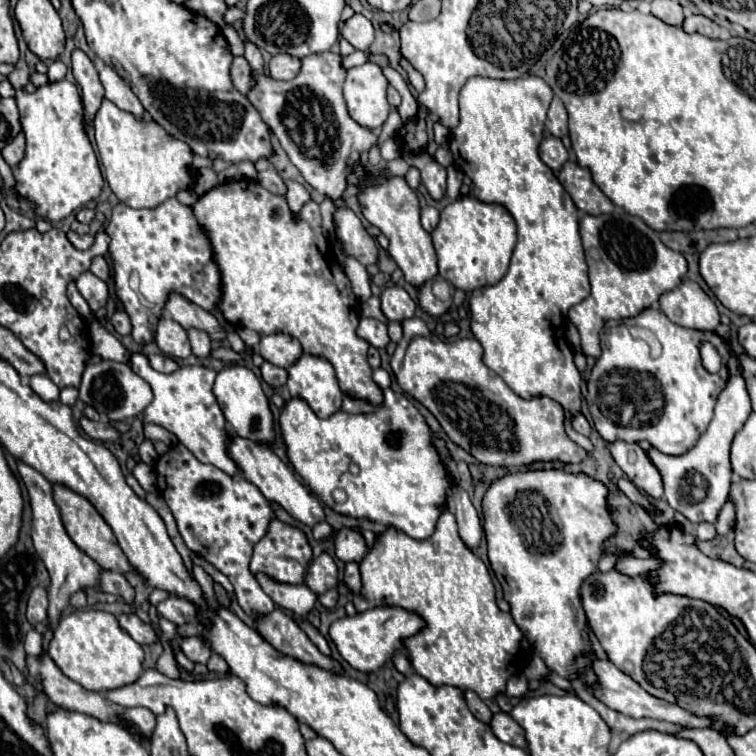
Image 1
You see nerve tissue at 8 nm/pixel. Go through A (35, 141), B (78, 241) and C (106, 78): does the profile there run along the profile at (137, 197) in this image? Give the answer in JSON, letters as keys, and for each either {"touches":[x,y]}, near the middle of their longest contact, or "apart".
{"A":{"touches":[98,160]},"B":"apart","C":{"touches":[123,110]}}

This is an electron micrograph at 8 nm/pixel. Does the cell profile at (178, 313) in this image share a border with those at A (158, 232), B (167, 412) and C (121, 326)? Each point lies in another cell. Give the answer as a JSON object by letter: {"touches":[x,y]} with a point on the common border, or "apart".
{"A":{"touches":[186,298]},"B":"apart","C":"apart"}

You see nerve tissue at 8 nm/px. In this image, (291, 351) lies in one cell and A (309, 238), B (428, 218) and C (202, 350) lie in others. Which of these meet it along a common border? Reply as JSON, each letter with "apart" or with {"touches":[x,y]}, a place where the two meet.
{"A":{"touches":[286,334]},"B":"apart","C":"apart"}

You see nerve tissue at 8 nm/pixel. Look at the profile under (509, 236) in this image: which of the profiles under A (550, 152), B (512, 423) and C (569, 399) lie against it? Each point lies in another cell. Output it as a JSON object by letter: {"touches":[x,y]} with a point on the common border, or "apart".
{"A":"apart","B":"apart","C":{"touches":[514,245]}}

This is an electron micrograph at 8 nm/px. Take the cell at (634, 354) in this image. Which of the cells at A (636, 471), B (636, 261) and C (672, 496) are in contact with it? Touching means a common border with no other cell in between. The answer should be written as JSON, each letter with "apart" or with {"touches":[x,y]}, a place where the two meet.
{"A":{"touches":[624,440]},"B":{"touches":[619,319]},"C":{"touches":[701,434]}}

